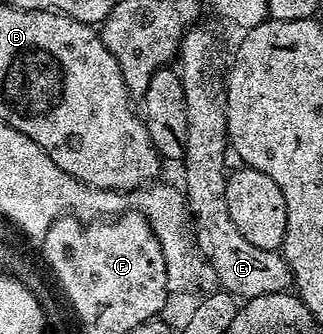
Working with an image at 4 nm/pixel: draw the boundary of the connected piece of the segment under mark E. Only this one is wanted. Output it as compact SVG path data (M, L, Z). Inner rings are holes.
M192 25L188 27L183 35L183 40L179 46L177 56L177 70L183 76L183 88L185 89L185 117L187 118L187 132L185 133L185 153L181 160L183 166L183 179L187 182L185 186L185 198L187 201L187 209L190 218L193 220L193 238L199 252L207 259L207 263L213 269L215 274L215 282L222 290L229 292L235 296L236 300L246 301L253 297L261 297L262 295L272 295L278 291L287 291L292 286L291 269L286 261L283 260L279 251L266 251L265 249L257 249L257 245L249 245L249 241L245 241L245 237L241 237L241 233L237 233L237 225L233 225L233 221L229 217L229 201L225 201L225 189L227 188L227 176L229 174L229 166L227 167L227 155L229 156L229 140L227 137L227 93L225 83L222 78L215 76L215 54L219 51L219 43L215 40L215 35L207 27L199 27L200 25Z

